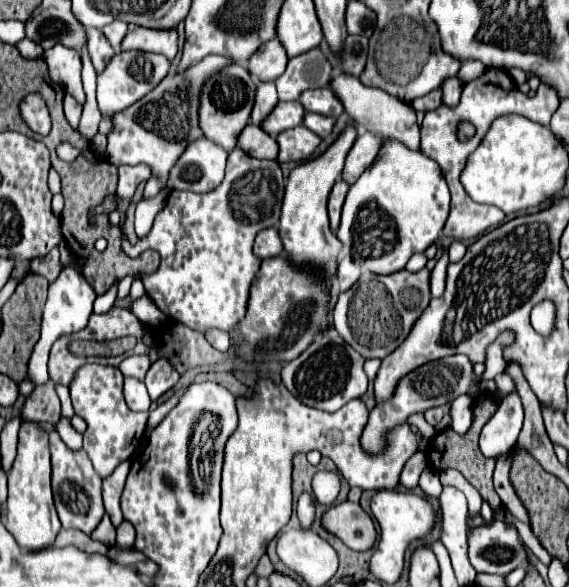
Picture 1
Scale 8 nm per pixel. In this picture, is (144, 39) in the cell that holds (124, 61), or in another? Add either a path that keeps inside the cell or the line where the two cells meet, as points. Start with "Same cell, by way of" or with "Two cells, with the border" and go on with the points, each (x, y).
Two cells, with the border (121, 50), (154, 52), (157, 54), (162, 54), (164, 57), (167, 57), (171, 61)

